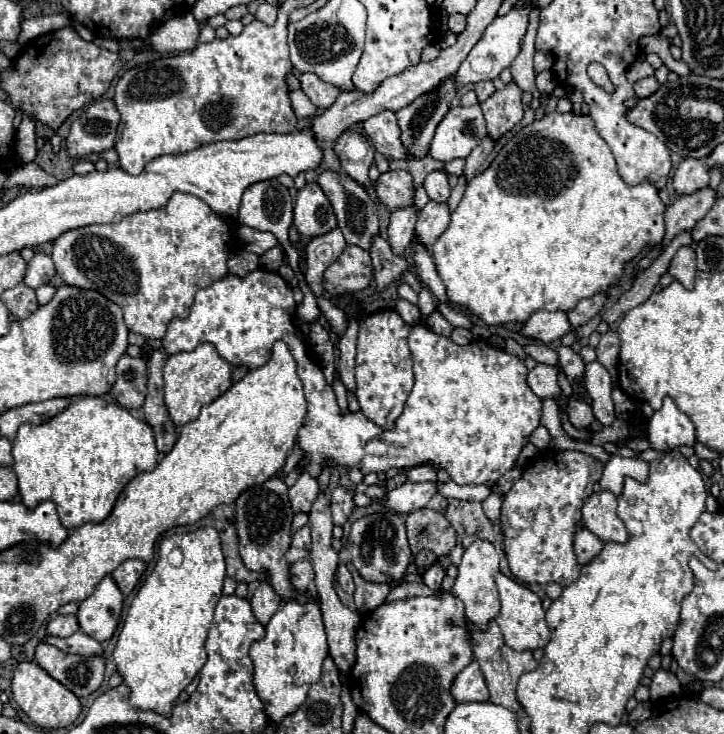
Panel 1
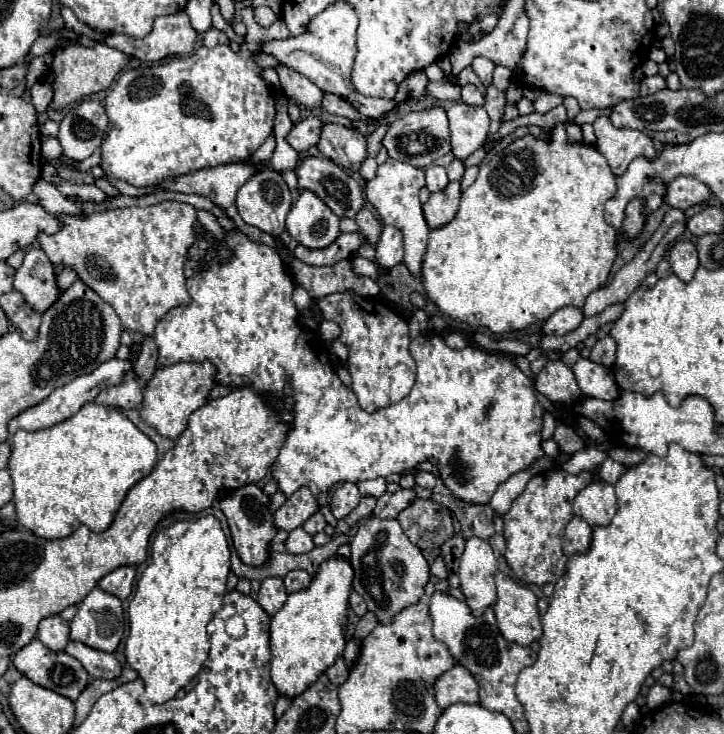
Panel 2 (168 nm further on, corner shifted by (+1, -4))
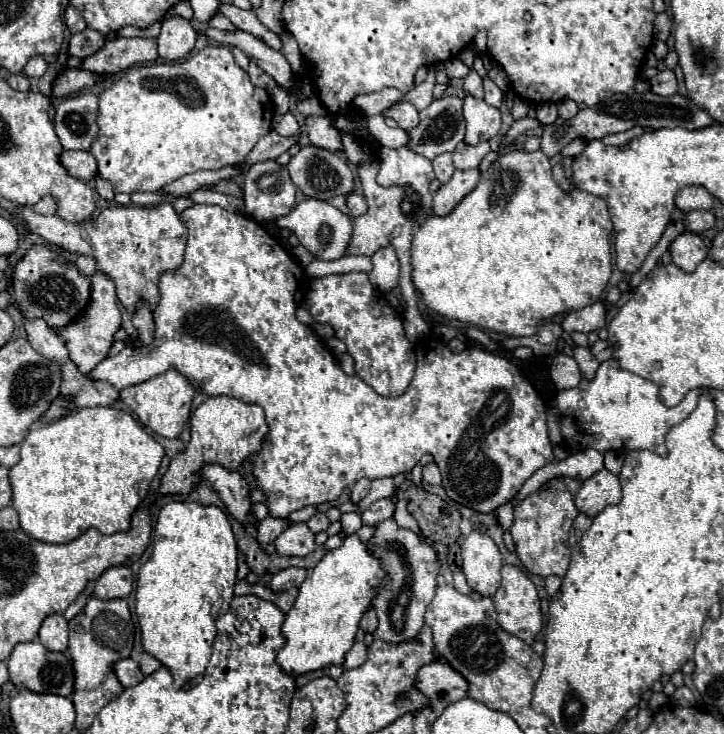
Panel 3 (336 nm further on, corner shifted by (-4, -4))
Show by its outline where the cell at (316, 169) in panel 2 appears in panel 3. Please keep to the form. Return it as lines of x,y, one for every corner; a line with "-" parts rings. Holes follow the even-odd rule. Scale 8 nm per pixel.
307,145
307,147
301,147
297,155
291,157
289,165
287,165
287,171
291,175
291,181
307,195
307,197
317,197
317,199
331,199
335,195
347,195
353,191
353,183
355,183
355,177
353,177
353,171
349,169
349,165
333,151
327,151
327,149
321,149
321,147
315,147
315,145

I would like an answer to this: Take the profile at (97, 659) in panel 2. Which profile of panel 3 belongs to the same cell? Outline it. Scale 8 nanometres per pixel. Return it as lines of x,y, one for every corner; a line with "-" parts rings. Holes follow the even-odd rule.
121,659
113,665
113,669
115,669
123,687
133,687
145,679
145,675
141,673
139,665
133,659

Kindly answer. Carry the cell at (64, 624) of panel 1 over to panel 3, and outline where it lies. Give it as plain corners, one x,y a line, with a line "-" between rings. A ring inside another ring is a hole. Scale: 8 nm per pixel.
53,613
41,623
37,639
41,641
41,645
45,645
45,649
63,653
67,649
67,637
69,637
69,629
65,617
61,613

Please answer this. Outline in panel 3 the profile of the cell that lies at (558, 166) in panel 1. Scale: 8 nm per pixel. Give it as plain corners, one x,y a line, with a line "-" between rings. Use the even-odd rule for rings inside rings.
515,149
515,151
503,153
485,173
481,173
479,185
469,195
465,195
461,199
461,203
449,215
439,217
433,211
427,213
427,217
417,227
417,231
413,235
413,243
411,243
411,267
413,267
411,279
413,279
415,289
421,293
423,301
427,303
427,307
431,307
433,311
437,311
449,319
473,323
481,329
491,329
491,331
507,337
525,337
525,335
537,333
541,319
549,319
549,317
553,317
557,313
565,313
565,311
583,309
583,307
599,301
599,297
611,277
611,245
609,245
611,231
613,231
613,223
609,219
605,199
583,193
579,189
573,189
571,193
563,193
551,175
551,163
545,157
545,153
541,153
541,151
529,153
523,149

